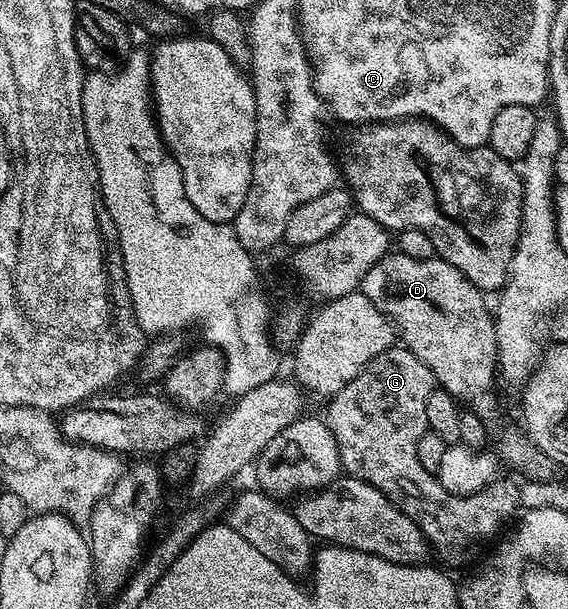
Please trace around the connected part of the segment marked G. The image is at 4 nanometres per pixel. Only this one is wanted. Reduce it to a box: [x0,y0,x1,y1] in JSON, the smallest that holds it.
[323,347,522,570]

